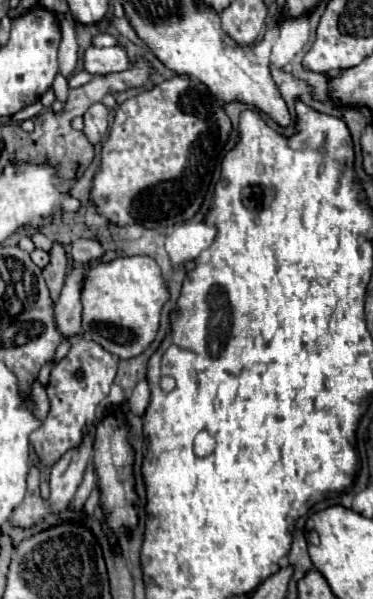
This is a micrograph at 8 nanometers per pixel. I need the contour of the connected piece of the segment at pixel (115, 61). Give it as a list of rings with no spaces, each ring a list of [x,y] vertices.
[[[91,46],[85,52],[85,70],[89,74],[111,74],[123,72],[131,64],[125,48],[111,46],[111,48],[95,48]]]

